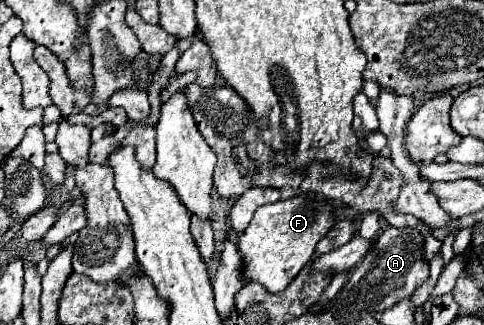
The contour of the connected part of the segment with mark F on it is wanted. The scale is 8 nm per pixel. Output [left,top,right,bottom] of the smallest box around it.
[239,195,335,293]

